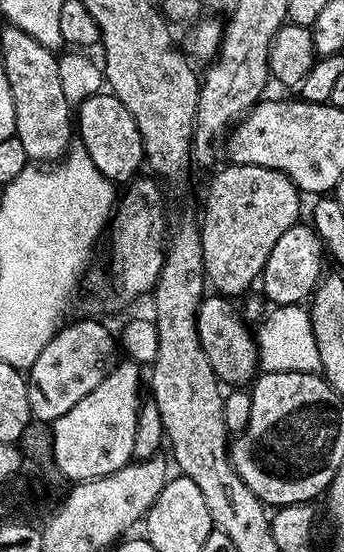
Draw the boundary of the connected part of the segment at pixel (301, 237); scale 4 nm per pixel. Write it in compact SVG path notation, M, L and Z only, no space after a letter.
M308 223L293 224L284 234L279 234L279 242L271 246L271 254L259 277L260 295L273 306L305 304L323 279L325 260L327 253L317 231Z

